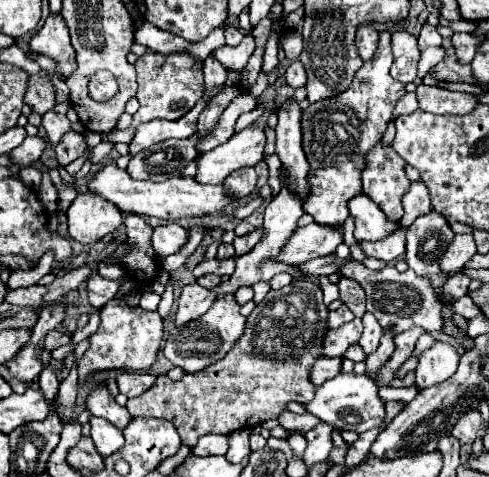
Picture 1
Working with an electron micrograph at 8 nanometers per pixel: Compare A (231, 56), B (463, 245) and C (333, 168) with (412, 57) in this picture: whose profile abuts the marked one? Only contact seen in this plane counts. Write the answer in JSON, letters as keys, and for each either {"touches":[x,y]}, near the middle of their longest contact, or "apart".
{"A":"apart","B":"apart","C":{"touches":[392,63]}}

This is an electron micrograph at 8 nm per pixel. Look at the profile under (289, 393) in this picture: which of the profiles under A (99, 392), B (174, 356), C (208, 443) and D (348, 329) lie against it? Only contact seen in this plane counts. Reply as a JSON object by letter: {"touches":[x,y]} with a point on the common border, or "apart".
{"A":{"touches":[129,411]},"B":{"touches":[225,354]},"C":{"touches":[208,433]},"D":{"touches":[322,341]}}

